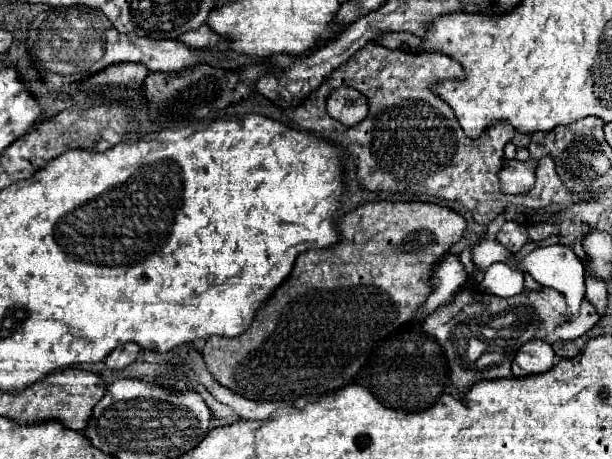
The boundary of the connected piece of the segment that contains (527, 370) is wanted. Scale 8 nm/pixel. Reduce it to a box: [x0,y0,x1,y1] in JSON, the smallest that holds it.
[512,340,554,376]

